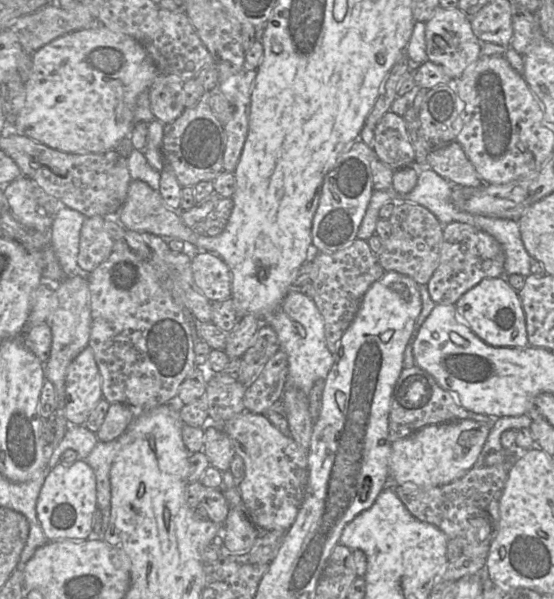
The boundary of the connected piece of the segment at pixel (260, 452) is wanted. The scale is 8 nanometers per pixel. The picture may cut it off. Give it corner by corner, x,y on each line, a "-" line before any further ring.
244,411
223,424
215,425
221,427
222,431
229,436
235,453
244,462
245,474
238,488
250,520
262,531
287,531
293,524
305,496
308,479
308,452
291,436
282,434
263,414

